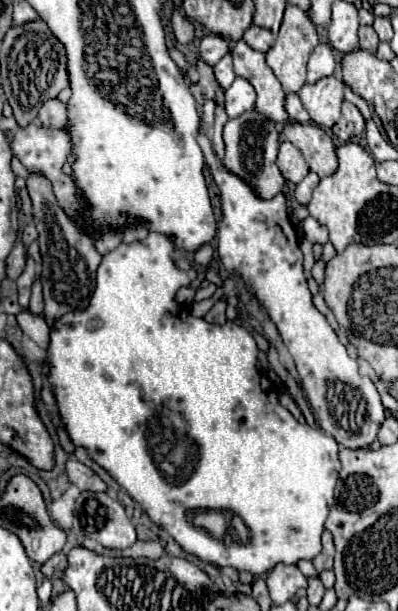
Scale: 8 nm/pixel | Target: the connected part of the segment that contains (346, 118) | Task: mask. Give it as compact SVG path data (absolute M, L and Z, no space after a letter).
M345 101L345 103L343 103L341 119L335 123L335 127L333 127L331 131L337 135L339 141L351 141L353 137L361 135L363 129L365 129L365 119L363 119L363 115L359 113L359 109L357 109L353 103Z

